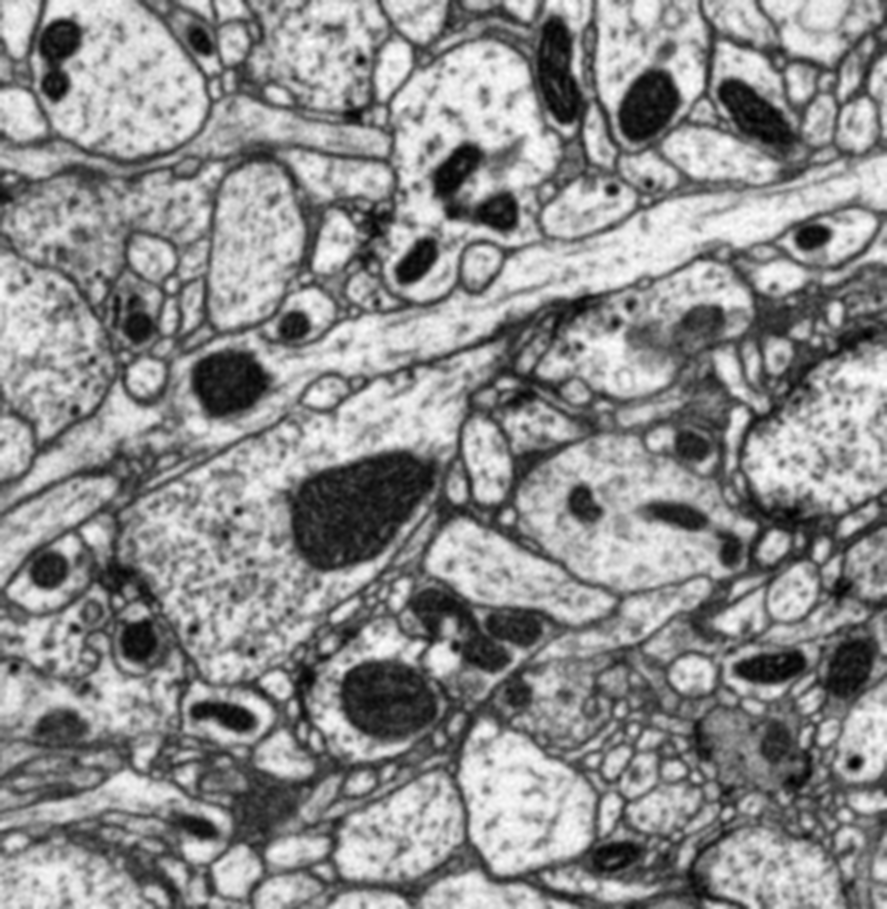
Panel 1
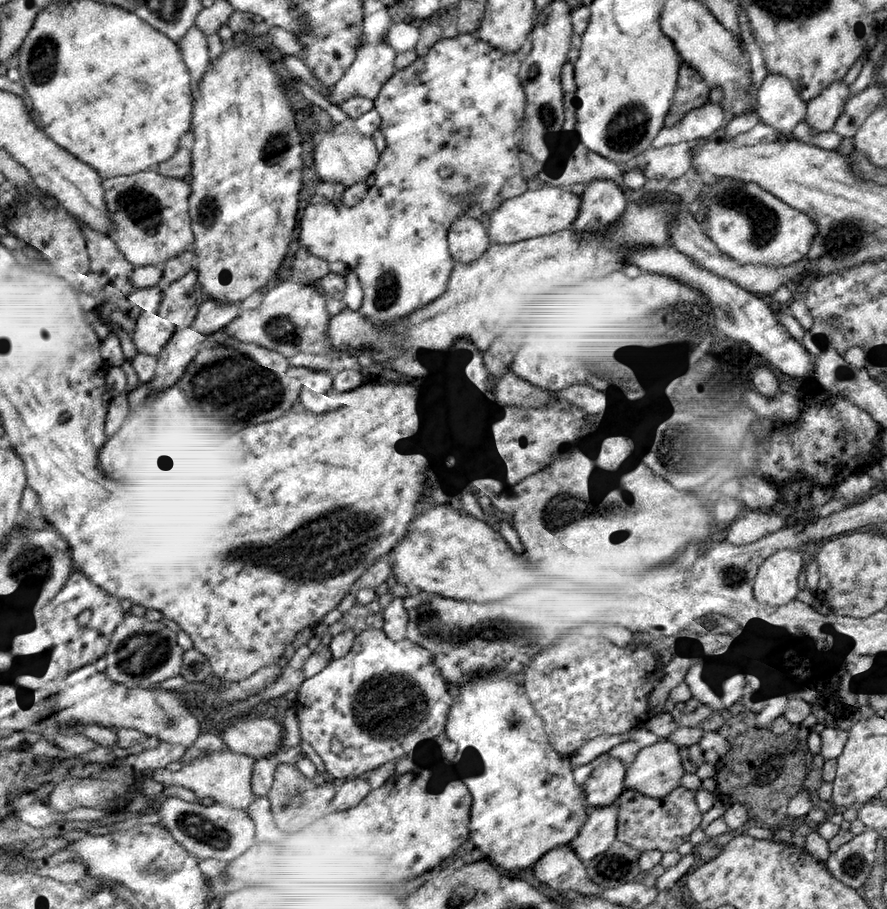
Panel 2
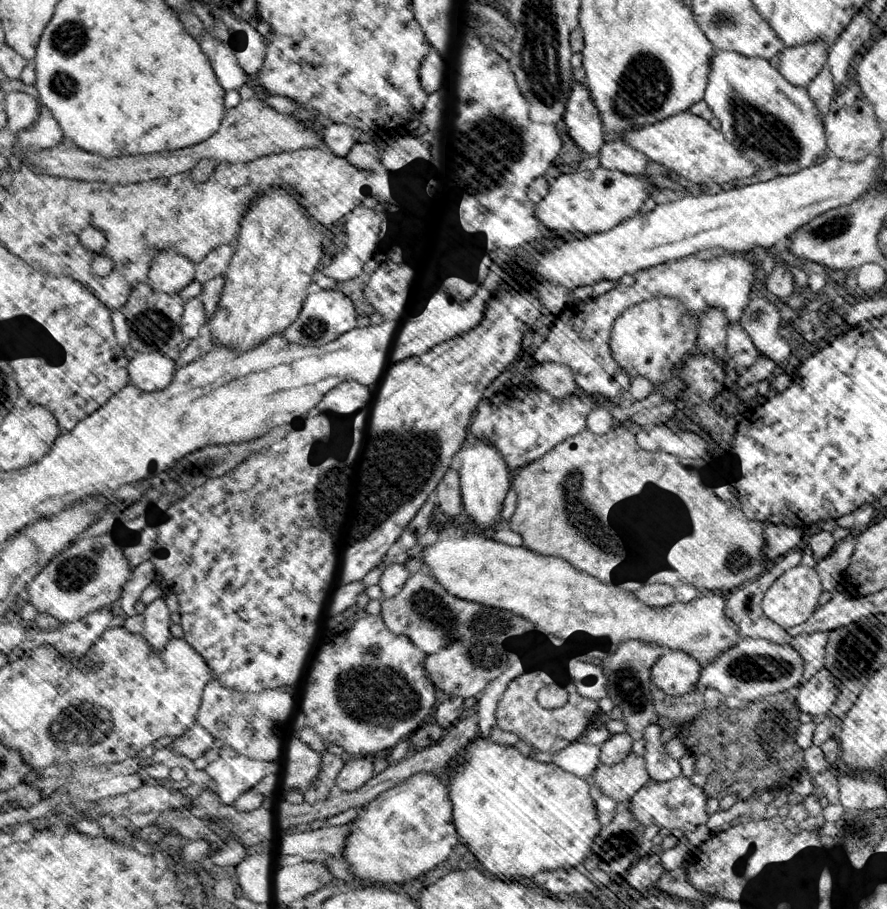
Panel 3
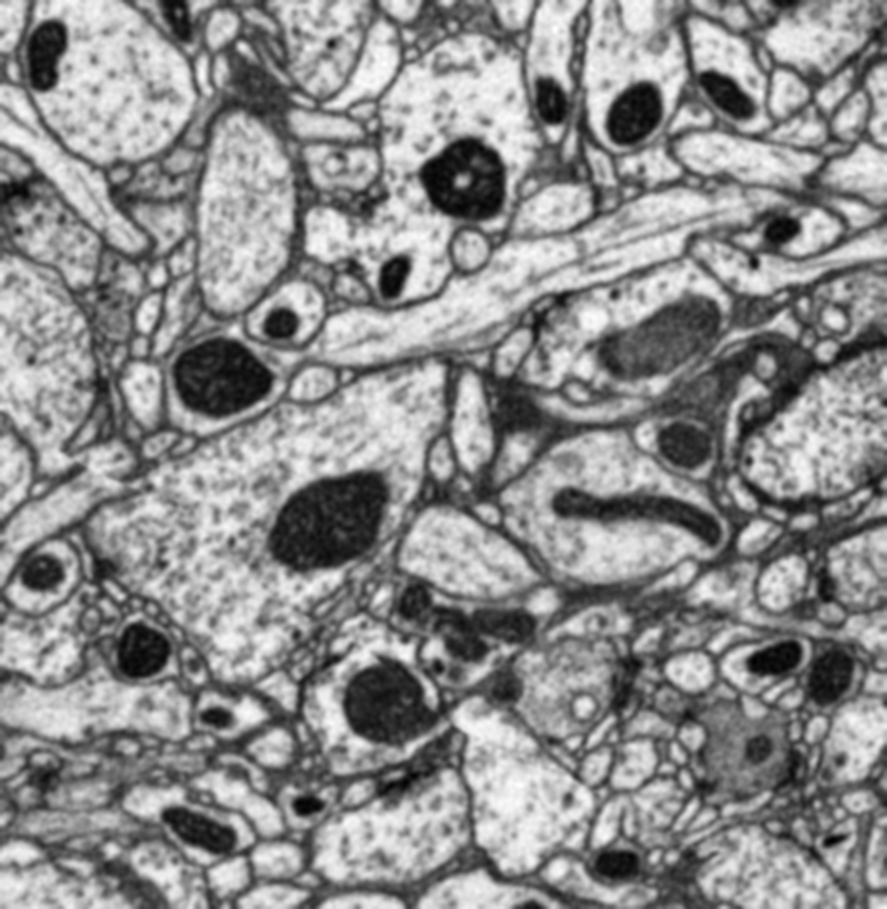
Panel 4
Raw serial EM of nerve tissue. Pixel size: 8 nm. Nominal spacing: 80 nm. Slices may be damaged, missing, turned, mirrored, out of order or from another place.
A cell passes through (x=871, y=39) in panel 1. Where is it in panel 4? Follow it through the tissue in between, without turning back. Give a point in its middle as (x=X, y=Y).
(x=833, y=91)

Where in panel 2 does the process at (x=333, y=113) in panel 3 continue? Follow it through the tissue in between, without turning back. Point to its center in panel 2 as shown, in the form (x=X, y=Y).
(x=332, y=12)

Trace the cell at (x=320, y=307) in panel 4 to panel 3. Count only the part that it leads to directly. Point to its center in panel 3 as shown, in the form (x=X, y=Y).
(x=329, y=315)

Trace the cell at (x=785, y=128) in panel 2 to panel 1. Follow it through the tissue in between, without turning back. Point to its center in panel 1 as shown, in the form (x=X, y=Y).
(x=801, y=78)

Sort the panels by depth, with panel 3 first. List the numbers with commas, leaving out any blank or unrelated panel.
3, 1, 4, 2

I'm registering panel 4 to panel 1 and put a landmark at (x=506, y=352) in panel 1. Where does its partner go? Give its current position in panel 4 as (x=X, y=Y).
(x=497, y=347)

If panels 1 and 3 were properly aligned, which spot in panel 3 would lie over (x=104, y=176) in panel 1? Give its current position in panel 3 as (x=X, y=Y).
(x=111, y=177)

